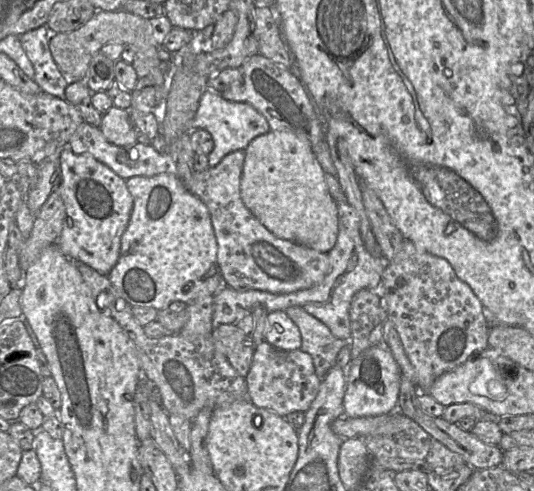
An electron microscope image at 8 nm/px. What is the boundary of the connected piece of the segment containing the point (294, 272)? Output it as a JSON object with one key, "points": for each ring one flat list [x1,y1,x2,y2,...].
{"points":[[237,150,226,155,220,163,203,172,194,172,185,187,197,196,208,208,213,230,217,240,217,263,224,285,237,291,262,290,270,293,291,293,308,289,320,284,329,270,329,257,326,253,316,251,306,245,276,237,263,226,244,205,240,195,245,151]]}

